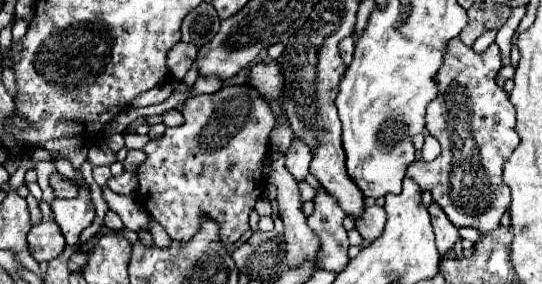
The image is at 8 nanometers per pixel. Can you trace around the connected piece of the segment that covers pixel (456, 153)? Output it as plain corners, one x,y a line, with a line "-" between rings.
458,37
448,43
444,65
436,75
438,97
426,107
426,129
438,139
442,153
434,161
412,161
406,173
432,193
456,227
474,227
482,233
496,229
500,217
510,207
510,189
502,183
502,165
518,145
514,105
508,93
494,81
500,67
496,43
484,53
474,53

